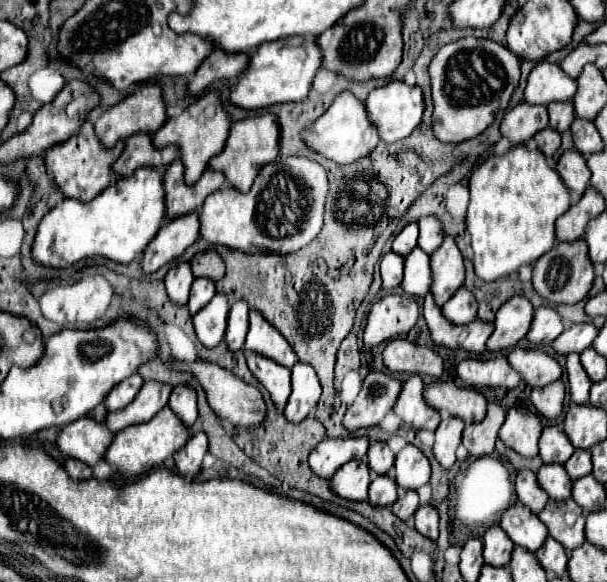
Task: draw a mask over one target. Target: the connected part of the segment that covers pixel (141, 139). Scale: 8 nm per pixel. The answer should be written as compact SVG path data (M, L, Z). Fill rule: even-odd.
M138 134L138 138L130 138L130 142L126 142L124 152L112 164L112 170L120 178L126 178L126 176L130 176L134 170L138 170L142 166L164 170L176 158L178 158L178 148L176 146L166 146L162 150L156 150L152 146L152 140L146 138L146 134Z

